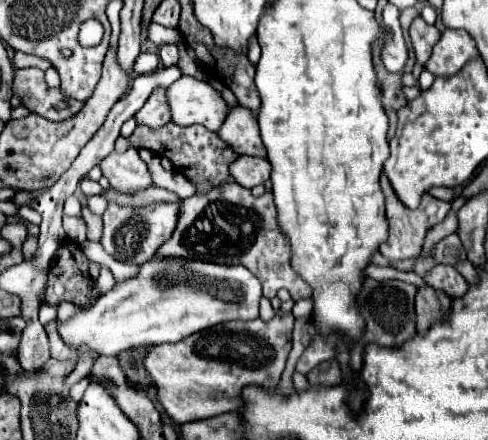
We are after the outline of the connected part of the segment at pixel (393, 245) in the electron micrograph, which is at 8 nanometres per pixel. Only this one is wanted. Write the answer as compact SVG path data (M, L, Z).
M382 173L380 177L380 185L382 185L382 191L384 191L384 197L386 197L386 217L388 217L388 223L390 223L390 235L388 239L380 245L380 253L390 259L390 261L398 261L398 259L410 259L410 257L416 257L420 251L422 251L422 241L424 241L424 235L430 227L434 227L436 223L440 223L446 213L450 211L450 203L446 201L440 201L440 199L434 199L432 195L422 195L422 203L418 209L410 211L406 205L402 205L402 201L398 199L398 195L394 195L392 187L390 187L390 181L386 179L386 175Z

